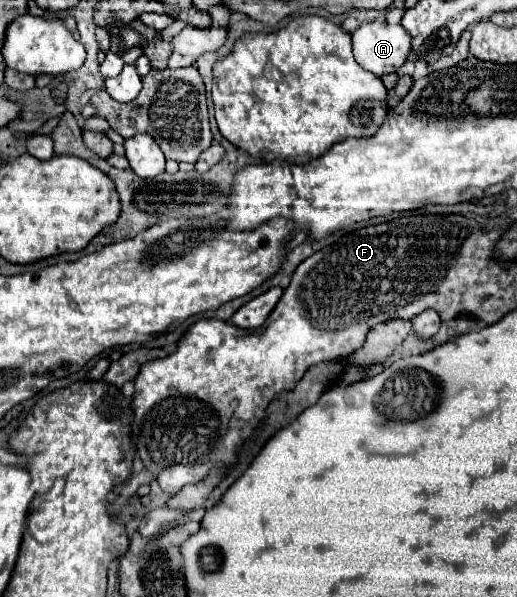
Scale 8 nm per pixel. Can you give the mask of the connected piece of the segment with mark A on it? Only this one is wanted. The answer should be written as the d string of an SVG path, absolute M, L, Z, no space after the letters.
M378 20L366 22L352 32L354 58L364 70L384 76L396 72L406 62L410 40L412 36L408 36L400 24L390 26Z

